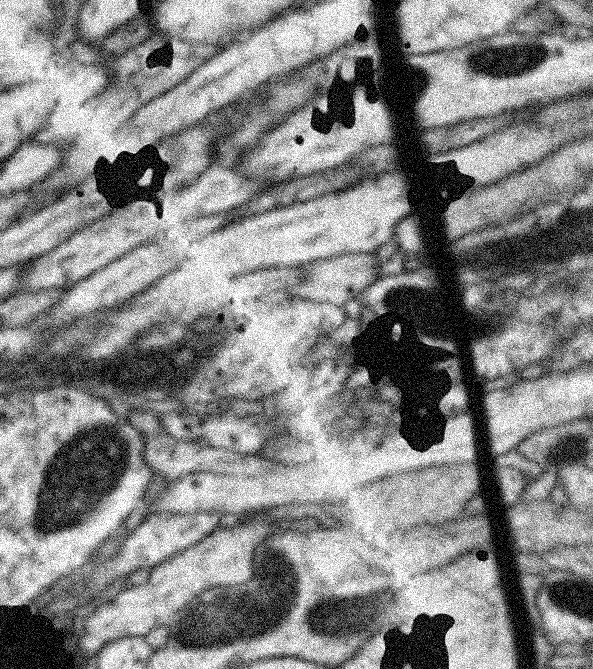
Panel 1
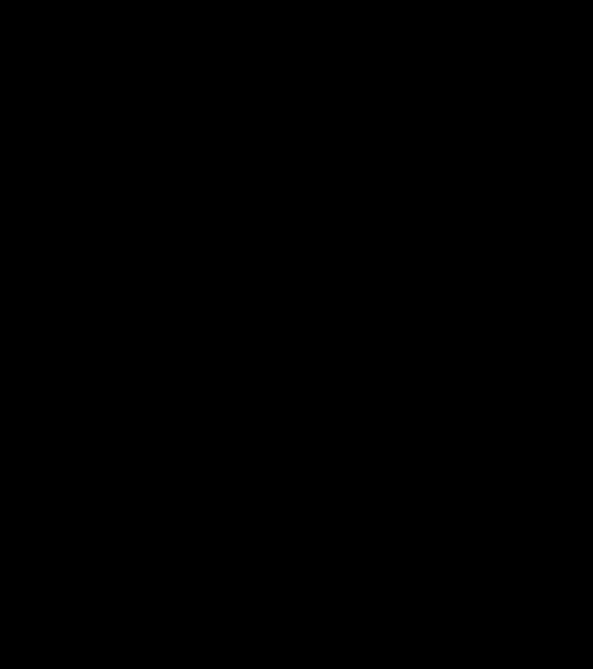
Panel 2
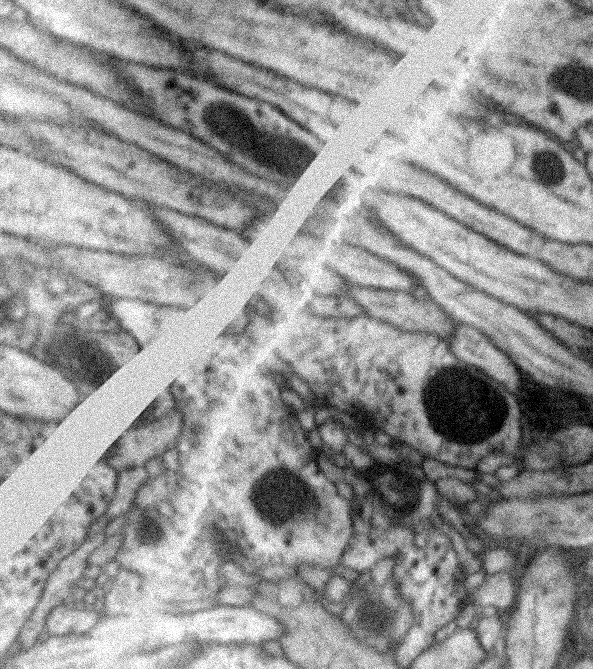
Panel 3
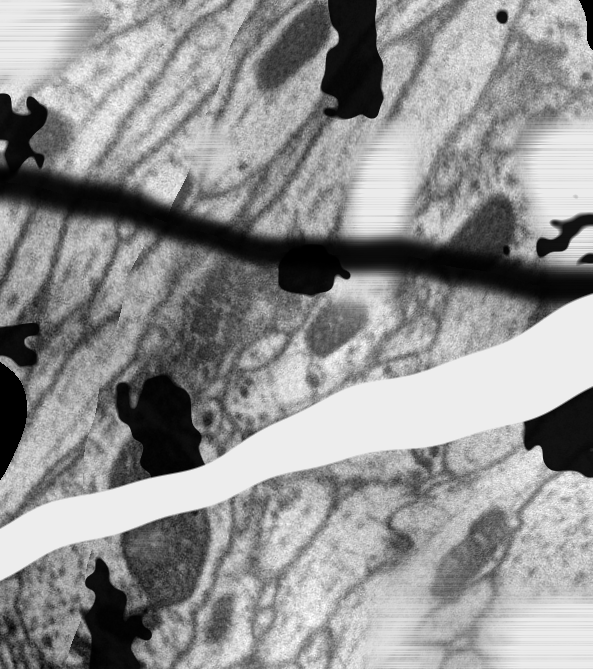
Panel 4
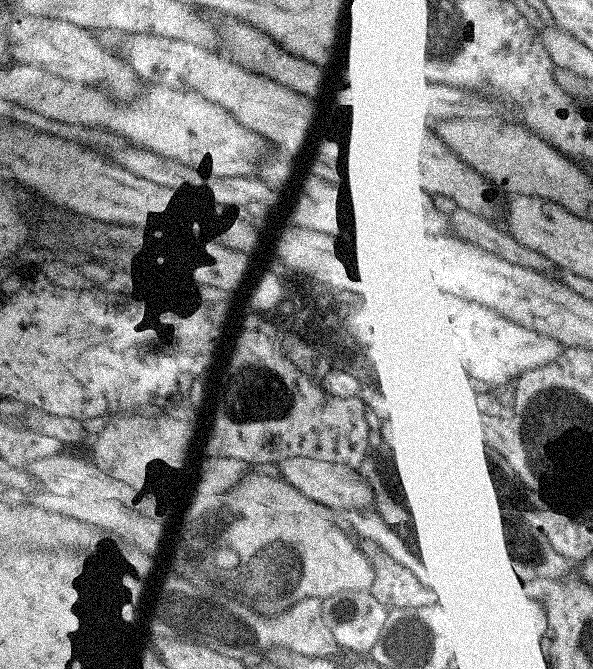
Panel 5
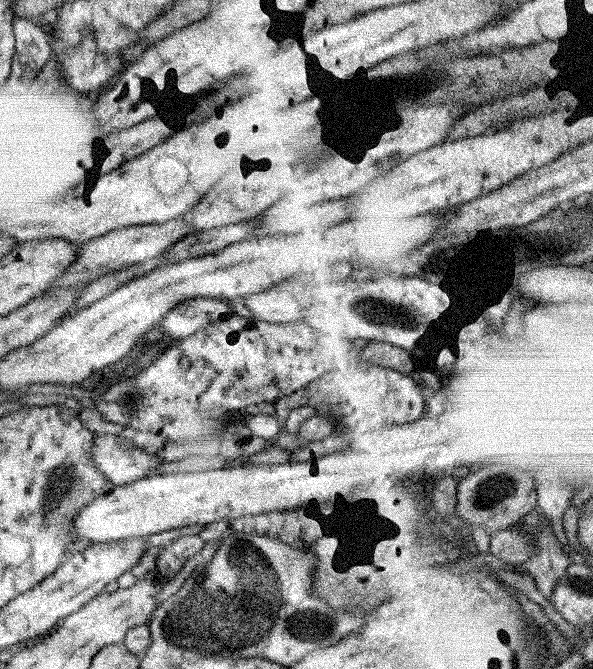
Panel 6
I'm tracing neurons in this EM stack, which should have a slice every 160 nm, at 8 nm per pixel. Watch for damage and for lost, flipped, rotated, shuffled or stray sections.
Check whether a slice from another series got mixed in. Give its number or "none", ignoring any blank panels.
none

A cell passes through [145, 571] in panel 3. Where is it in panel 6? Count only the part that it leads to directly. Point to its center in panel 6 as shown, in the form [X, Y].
[496, 498]

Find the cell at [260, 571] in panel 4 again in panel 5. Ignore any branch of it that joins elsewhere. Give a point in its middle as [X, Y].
[339, 486]

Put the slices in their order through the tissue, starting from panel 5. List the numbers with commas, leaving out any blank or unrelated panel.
5, 4, 1, 6, 3

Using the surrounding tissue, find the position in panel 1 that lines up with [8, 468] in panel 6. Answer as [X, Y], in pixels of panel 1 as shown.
[17, 465]

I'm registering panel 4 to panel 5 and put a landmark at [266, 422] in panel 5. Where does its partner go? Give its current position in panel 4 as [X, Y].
[342, 347]

